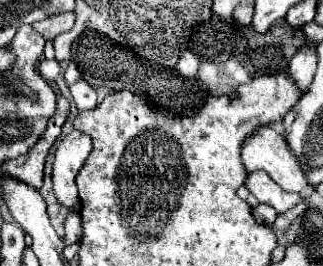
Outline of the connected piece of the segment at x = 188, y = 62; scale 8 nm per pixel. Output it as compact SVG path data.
M183 51L179 63L177 63L177 73L183 77L195 77L197 75L197 67L199 67L199 57L193 55L191 51Z

